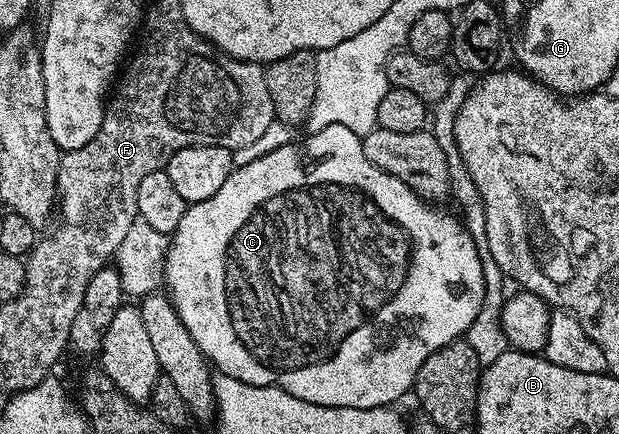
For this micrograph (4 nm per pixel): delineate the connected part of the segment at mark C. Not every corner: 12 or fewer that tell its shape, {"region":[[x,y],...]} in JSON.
{"region":[[325,126],[188,207],[165,292],[222,375],[385,408],[489,280]]}

